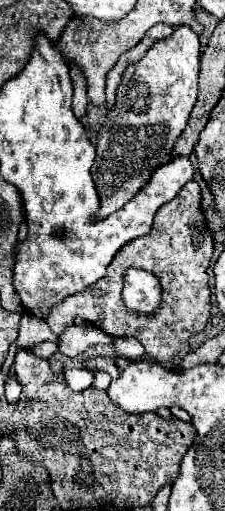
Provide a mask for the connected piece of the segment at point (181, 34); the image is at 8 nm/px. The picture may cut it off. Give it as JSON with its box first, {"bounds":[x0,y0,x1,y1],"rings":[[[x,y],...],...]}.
{"bounds":[90,25,200,221],"rings":[[[188,25],[176,27],[172,35],[156,41],[140,61],[126,67],[122,81],[116,89],[116,105],[108,109],[102,129],[98,133],[92,177],[100,197],[100,209],[96,215],[90,217],[92,221],[106,219],[110,213],[124,207],[150,181],[152,173],[160,165],[168,163],[172,147],[180,133],[184,131],[190,111],[198,99],[198,73],[200,73],[200,41],[198,35]]]}

